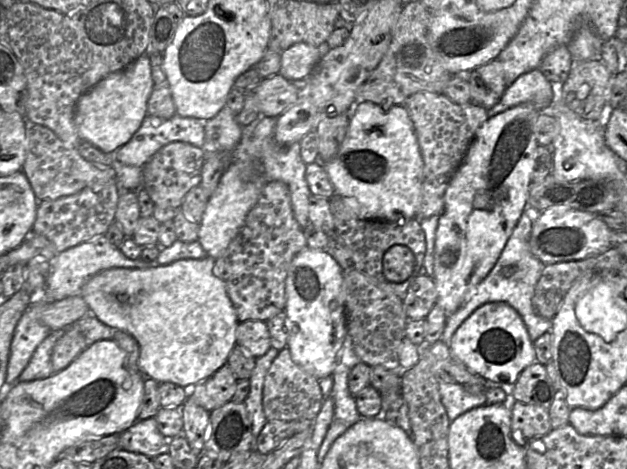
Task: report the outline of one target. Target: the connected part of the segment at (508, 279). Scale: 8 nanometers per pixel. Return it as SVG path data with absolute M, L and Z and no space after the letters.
M531 208L520 216L498 260L488 275L474 288L474 294L456 312L447 317L441 340L449 346L451 337L458 327L480 306L488 302L505 302L511 305L522 317L532 342L551 330L552 319L536 314L532 298L536 284L545 264L531 251L530 238L534 216Z

